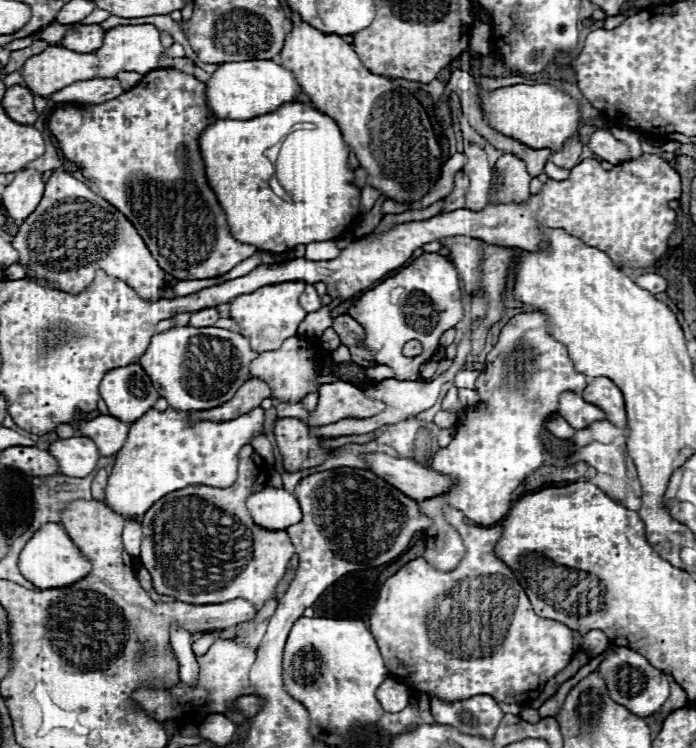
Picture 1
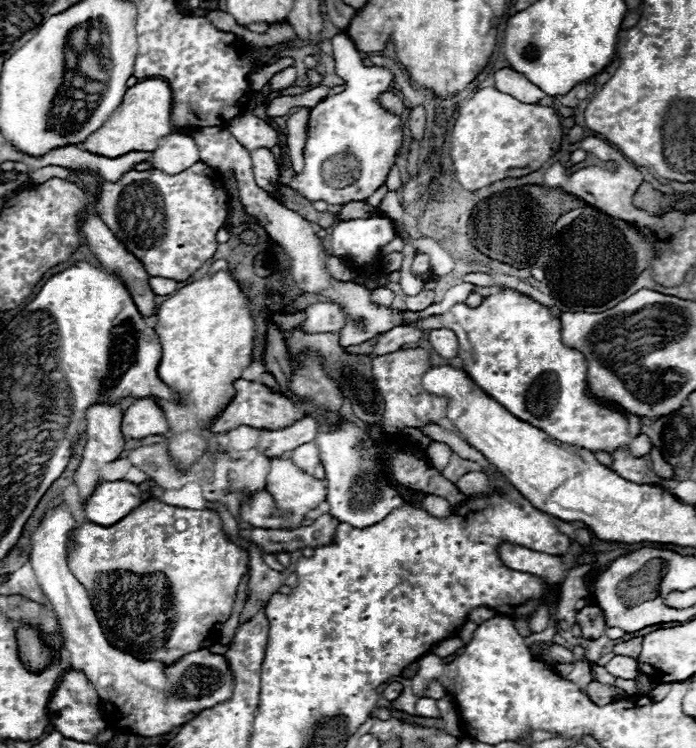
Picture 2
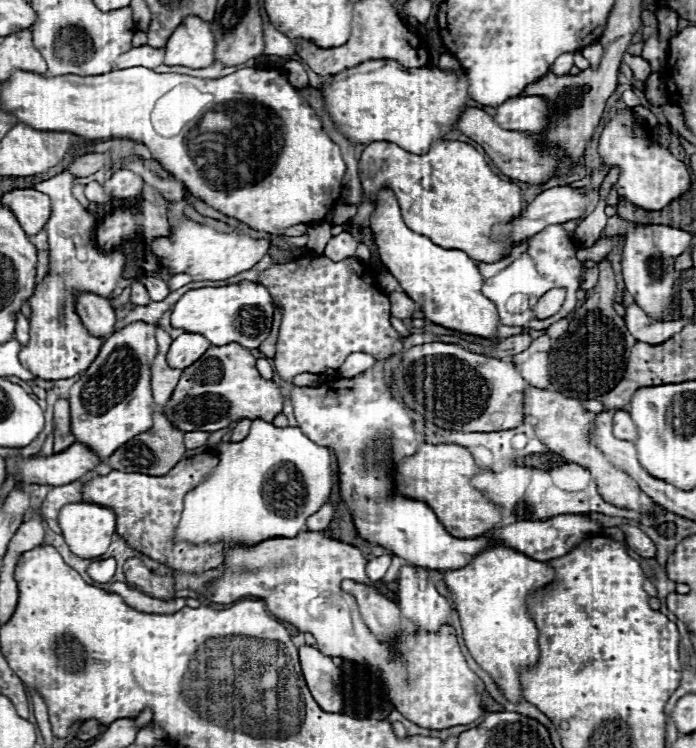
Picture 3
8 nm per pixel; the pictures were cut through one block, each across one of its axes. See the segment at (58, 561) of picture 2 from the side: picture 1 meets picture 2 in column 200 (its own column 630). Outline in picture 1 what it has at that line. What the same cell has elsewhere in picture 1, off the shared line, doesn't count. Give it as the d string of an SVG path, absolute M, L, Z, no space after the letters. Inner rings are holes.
M618 648L610 654L606 654L602 658L602 662L598 664L598 672L604 678L612 700L626 706L630 712L634 712L640 718L648 718L654 712L658 712L670 696L670 686L668 686L666 674L656 670L654 666L650 666L650 662L642 654L638 654L630 648Z

